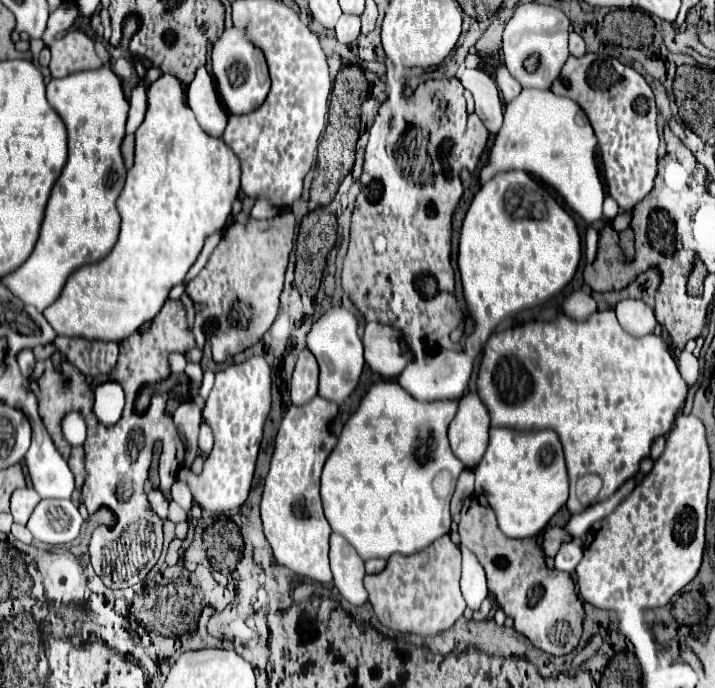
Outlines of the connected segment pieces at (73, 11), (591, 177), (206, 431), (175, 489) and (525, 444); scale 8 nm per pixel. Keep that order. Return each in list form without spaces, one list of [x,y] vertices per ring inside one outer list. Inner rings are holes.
[[[62,4],[56,12],[52,12],[48,26],[46,26],[46,32],[44,32],[44,38],[42,38],[44,44],[50,46],[52,40],[56,38],[56,34],[70,30],[76,16],[78,16],[78,8],[74,4]]]
[[[524,88],[520,96],[512,100],[504,110],[504,124],[500,132],[496,134],[490,162],[480,170],[480,184],[488,182],[496,172],[524,170],[552,184],[560,192],[560,196],[566,200],[566,204],[576,214],[580,214],[588,224],[592,224],[602,218],[602,202],[604,202],[604,184],[600,180],[600,172],[596,164],[596,146],[598,146],[598,140],[590,126],[590,120],[586,112],[572,98],[558,96],[552,90]]]
[[[206,424],[200,426],[200,452],[202,456],[208,456],[212,450],[212,432]]]
[[[176,480],[176,482],[172,484],[172,500],[174,500],[178,506],[182,506],[184,510],[190,510],[190,508],[192,508],[192,492],[190,492],[190,488],[188,488],[186,482]]]
[[[490,428],[490,446],[474,468],[475,489],[484,490],[500,530],[510,538],[536,536],[568,500],[562,444],[554,430],[518,432]]]

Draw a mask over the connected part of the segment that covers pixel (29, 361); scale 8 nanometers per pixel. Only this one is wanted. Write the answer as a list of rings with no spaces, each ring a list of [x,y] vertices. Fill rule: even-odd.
[[[22,350],[18,354],[18,366],[20,366],[24,376],[32,374],[32,370],[34,370],[34,354],[32,354],[32,350]]]

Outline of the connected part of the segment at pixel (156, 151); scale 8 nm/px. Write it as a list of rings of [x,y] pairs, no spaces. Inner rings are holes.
[[[162,72],[162,76],[148,86],[146,96],[148,110],[144,122],[136,130],[134,164],[128,168],[126,184],[116,202],[122,216],[120,238],[104,260],[74,270],[60,298],[44,310],[44,318],[58,336],[120,342],[134,334],[142,324],[154,320],[168,300],[168,292],[184,280],[190,266],[196,262],[204,240],[226,228],[232,204],[238,198],[242,174],[240,160],[222,138],[214,138],[200,128],[188,106],[182,82],[174,74]]]

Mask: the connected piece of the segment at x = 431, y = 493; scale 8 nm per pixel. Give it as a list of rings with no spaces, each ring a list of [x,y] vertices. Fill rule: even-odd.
[[[388,380],[388,382],[380,382],[380,384],[374,384],[368,394],[362,398],[358,410],[348,418],[348,422],[344,424],[342,428],[342,434],[338,438],[338,444],[336,448],[332,450],[330,458],[326,460],[324,464],[324,472],[322,472],[322,504],[324,504],[324,512],[326,512],[326,518],[332,526],[334,532],[342,534],[356,550],[358,554],[364,558],[364,560],[370,560],[370,558],[390,558],[392,554],[404,554],[404,556],[410,556],[410,554],[416,554],[420,552],[422,548],[426,548],[428,544],[432,544],[436,538],[444,536],[450,532],[450,526],[452,526],[452,518],[450,518],[450,501],[454,492],[454,484],[456,484],[456,478],[460,476],[460,472],[464,470],[462,462],[452,454],[450,450],[450,444],[448,444],[448,424],[452,422],[454,414],[456,414],[456,406],[458,402],[452,402],[452,400],[446,400],[446,402],[418,402],[414,400],[396,380]],[[418,448],[430,448],[430,460],[418,460]]]

